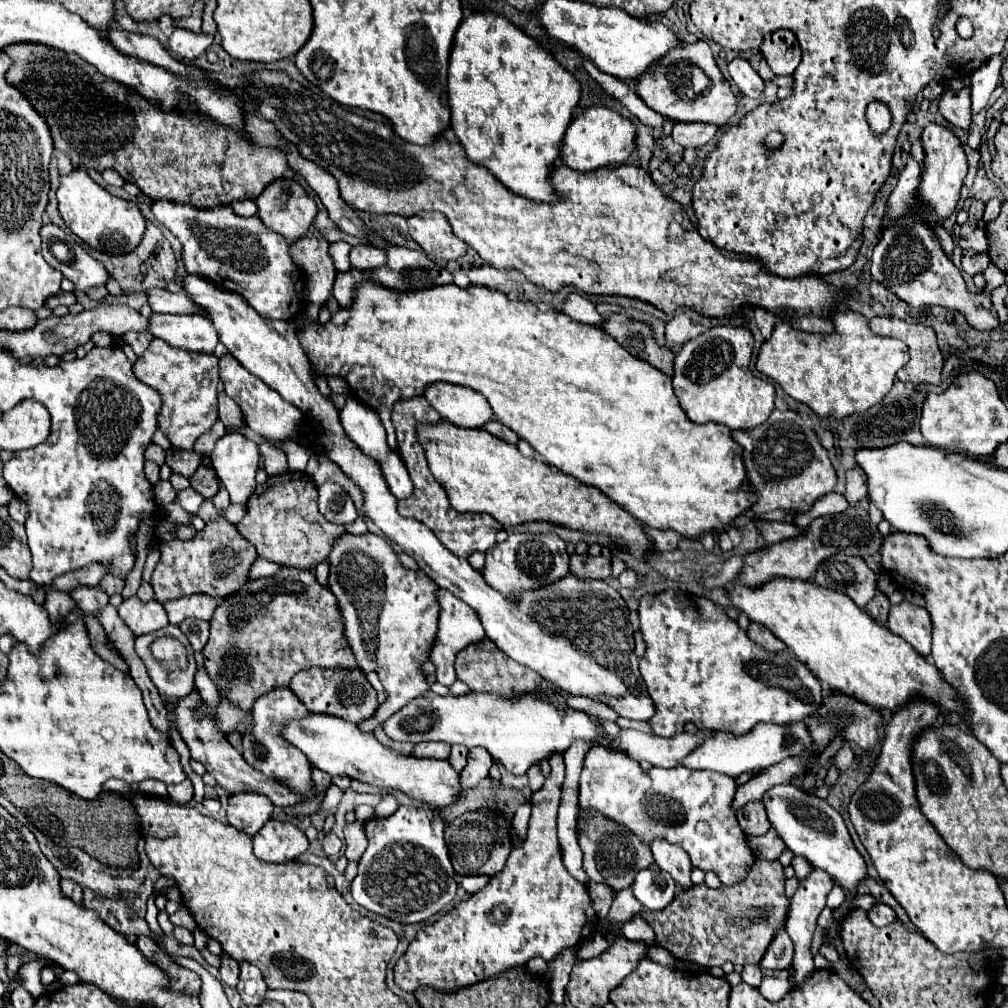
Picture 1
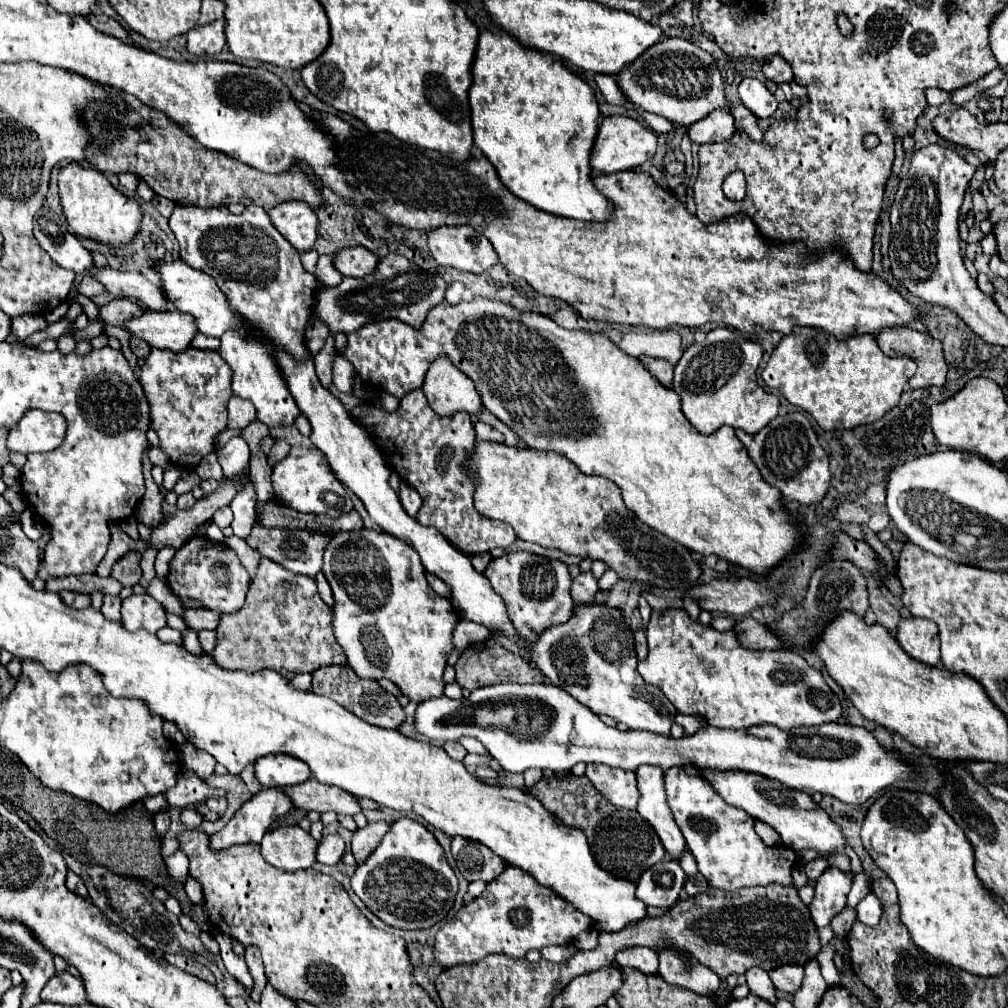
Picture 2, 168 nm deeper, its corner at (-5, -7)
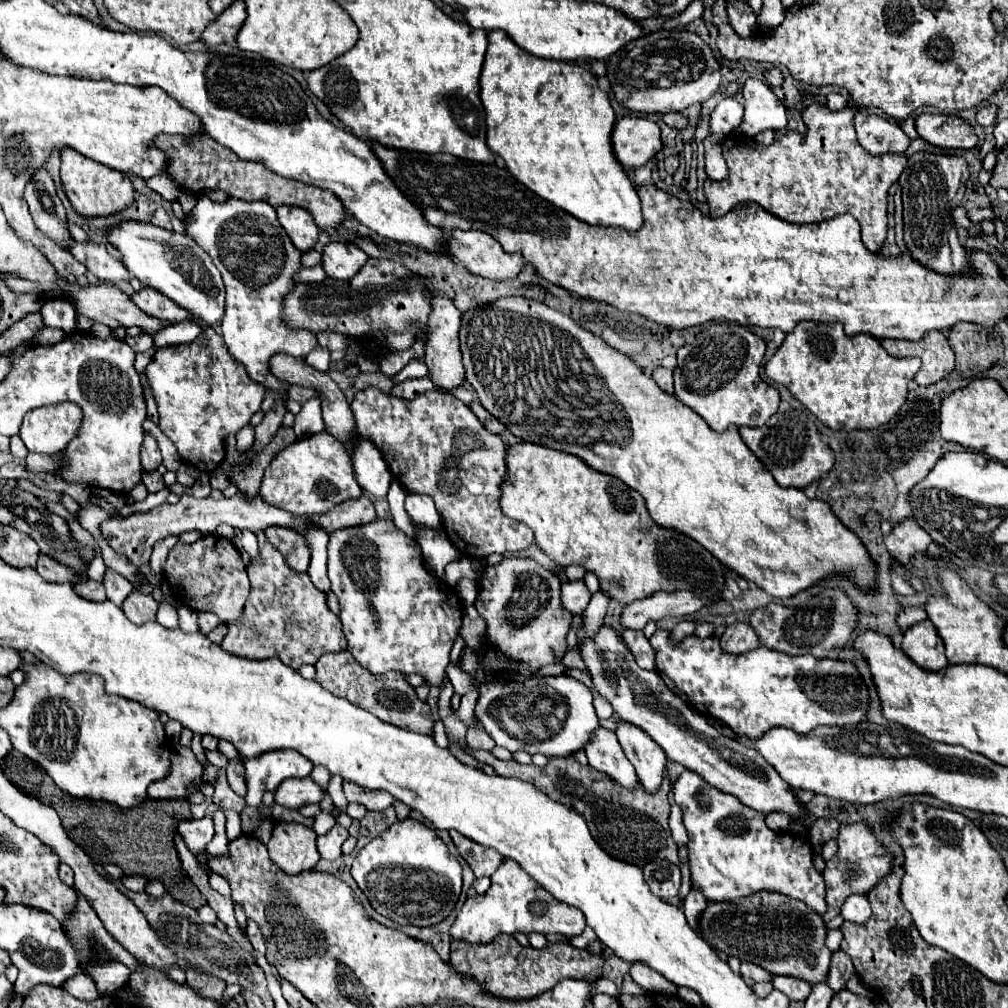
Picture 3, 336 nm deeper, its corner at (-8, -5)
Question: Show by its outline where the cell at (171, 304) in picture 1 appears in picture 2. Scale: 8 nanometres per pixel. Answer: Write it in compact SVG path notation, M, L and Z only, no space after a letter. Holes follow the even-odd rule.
M96 267L94 279L100 281L108 293L114 297L126 297L134 301L142 301L152 311L166 311L168 309L168 297L160 291L160 287L152 285L144 275L140 273L128 273L128 271L114 271L110 267Z

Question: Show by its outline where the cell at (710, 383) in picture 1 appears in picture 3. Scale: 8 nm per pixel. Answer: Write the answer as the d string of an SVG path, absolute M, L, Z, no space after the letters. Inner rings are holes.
M713 323L677 351L675 397L699 413L715 431L729 425L759 427L779 407L779 393L761 379L765 341L737 323Z

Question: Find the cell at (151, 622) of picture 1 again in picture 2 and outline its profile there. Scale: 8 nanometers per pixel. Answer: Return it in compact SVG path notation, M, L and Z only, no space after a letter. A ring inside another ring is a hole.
M130 595L122 601L122 625L128 631L144 629L148 633L158 633L166 627L166 611L150 595Z

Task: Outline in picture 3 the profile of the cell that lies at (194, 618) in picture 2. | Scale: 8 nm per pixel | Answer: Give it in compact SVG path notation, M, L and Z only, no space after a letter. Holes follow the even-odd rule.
M205 611L205 613L199 613L199 631L201 633L209 633L209 631L213 631L215 627L219 625L219 619L217 619L217 615L211 615L209 611Z

